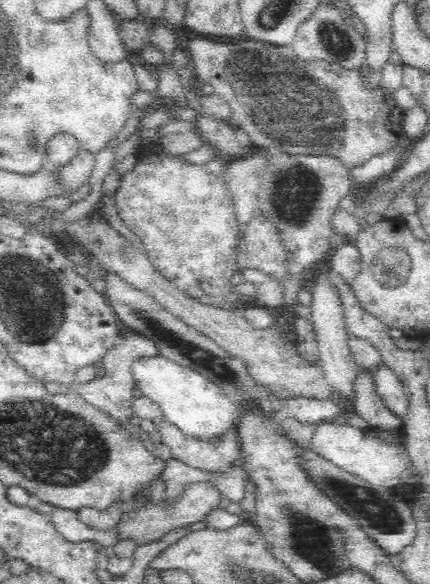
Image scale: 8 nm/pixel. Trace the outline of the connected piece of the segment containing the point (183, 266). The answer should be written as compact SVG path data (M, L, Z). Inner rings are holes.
M159 154L159 158L151 162L141 162L131 174L125 174L125 180L115 194L115 206L119 212L119 218L125 222L125 226L141 238L145 244L145 254L155 264L155 268L175 282L181 290L193 294L203 304L221 306L221 308L235 308L243 310L249 304L243 296L239 296L239 282L237 278L231 278L235 272L235 212L231 212L231 204L227 204L227 194L223 188L219 188L219 178L207 174L199 166L189 166L175 162L173 158L167 158Z

